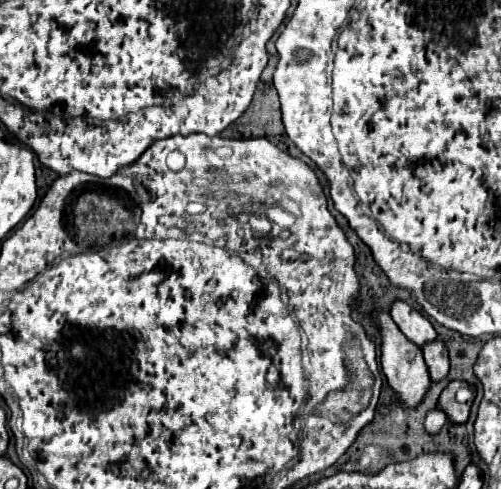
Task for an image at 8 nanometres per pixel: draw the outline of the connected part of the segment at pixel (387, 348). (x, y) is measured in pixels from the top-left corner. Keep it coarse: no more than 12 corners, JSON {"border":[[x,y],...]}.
{"border":[[387,309],[375,313],[381,367],[407,407],[431,385],[423,351]]}

